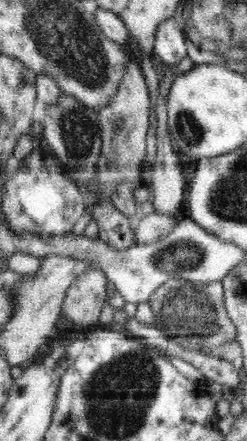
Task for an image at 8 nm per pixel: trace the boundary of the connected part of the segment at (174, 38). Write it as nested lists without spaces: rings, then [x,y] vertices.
[[[169,17],[159,23],[155,34],[153,56],[159,56],[167,65],[177,65],[188,54],[186,50],[187,36],[179,28],[180,23],[175,17]]]

